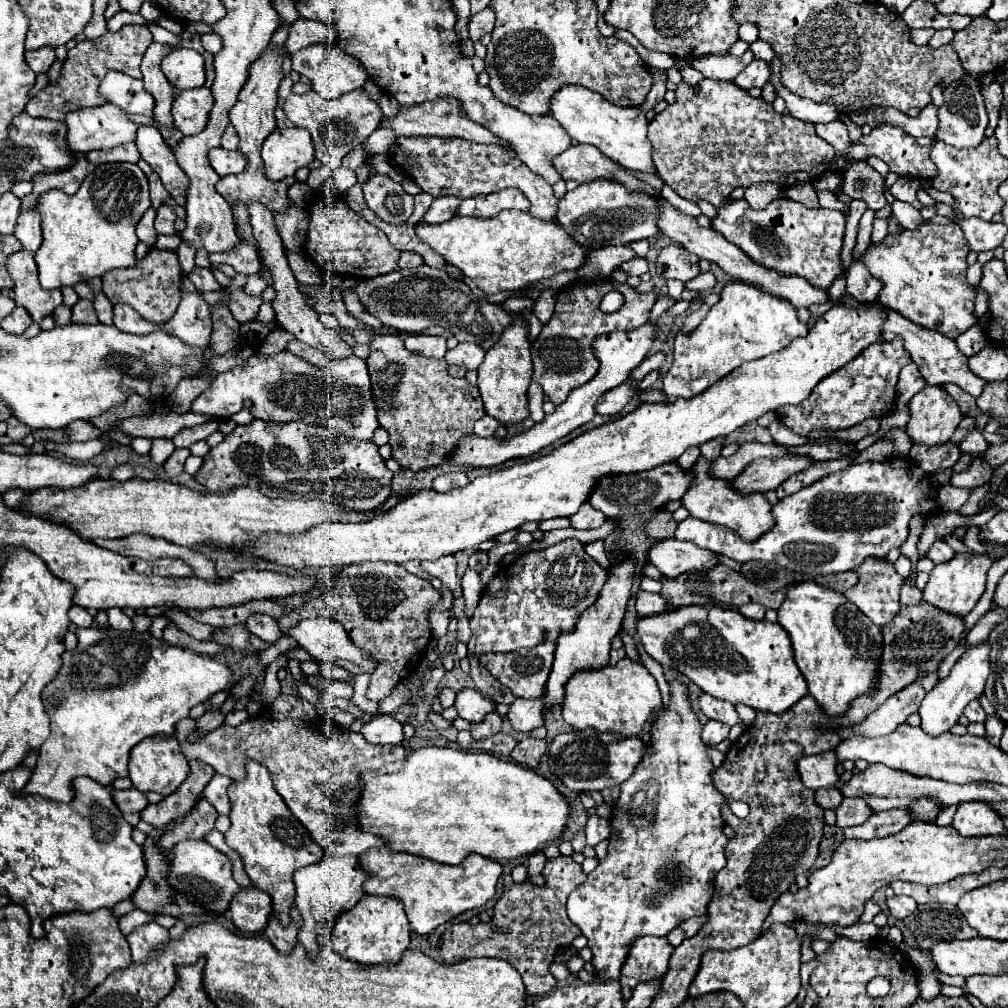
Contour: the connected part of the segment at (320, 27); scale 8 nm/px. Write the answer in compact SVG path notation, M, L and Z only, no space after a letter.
M298 18L290 28L290 36L286 40L286 46L288 46L286 50L292 54L308 44L318 44L318 42L328 42L328 40L330 40L328 26L324 26L322 22Z

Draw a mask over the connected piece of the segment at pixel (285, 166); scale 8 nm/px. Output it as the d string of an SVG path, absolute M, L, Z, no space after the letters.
M276 128L262 148L264 174L270 180L282 180L294 176L298 168L308 166L314 160L314 146L310 132L304 128Z

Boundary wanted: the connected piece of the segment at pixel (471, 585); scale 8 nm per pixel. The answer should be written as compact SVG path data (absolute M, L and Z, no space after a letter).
M466 570L464 578L462 578L462 590L464 590L464 600L466 600L464 614L470 618L474 614L474 610L476 610L476 604L480 600L480 594L482 594L480 576L474 570Z

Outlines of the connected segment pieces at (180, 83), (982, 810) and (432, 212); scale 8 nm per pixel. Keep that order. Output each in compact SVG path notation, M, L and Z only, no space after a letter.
M174 48L162 60L162 72L180 90L198 88L204 84L204 56L192 48Z
M962 802L954 814L952 826L962 836L992 836L1006 832L1002 818L998 818L986 802Z
M458 196L436 198L432 202L432 206L430 206L430 210L426 212L426 216L422 218L422 222L428 222L428 224L430 222L436 222L436 224L446 222L446 220L450 220L450 218L456 216L456 210L458 210L460 204L462 204L462 198L458 198Z

